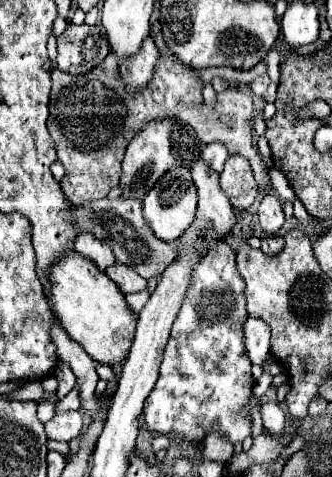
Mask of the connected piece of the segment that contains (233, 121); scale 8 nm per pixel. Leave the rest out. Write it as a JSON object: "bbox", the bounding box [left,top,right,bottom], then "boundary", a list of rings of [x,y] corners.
{"bbox":[177,89,269,189],"boundary":[[[227,89],[221,95],[217,95],[215,105],[213,107],[205,107],[205,103],[201,105],[179,105],[177,119],[189,123],[195,133],[199,135],[199,139],[203,143],[211,143],[211,141],[219,141],[227,147],[229,155],[241,155],[251,163],[251,169],[255,173],[255,179],[259,183],[259,189],[265,189],[269,185],[269,163],[259,155],[259,151],[253,145],[253,117],[255,117],[255,105],[253,105],[253,97],[241,89]]]}

